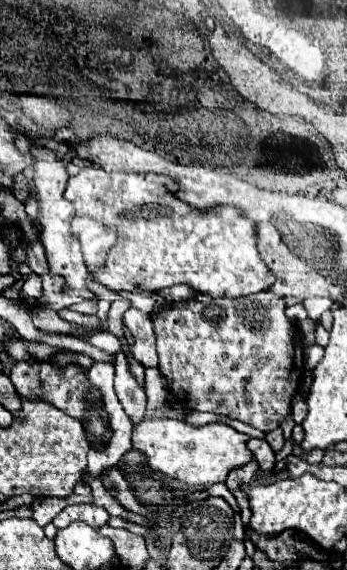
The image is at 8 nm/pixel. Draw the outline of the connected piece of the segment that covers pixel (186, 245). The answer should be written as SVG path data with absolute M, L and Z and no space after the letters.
M83 167L77 175L71 175L69 181L67 181L67 189L65 189L65 199L71 201L75 205L75 215L83 217L93 217L97 221L101 221L107 229L113 229L117 233L117 243L111 247L109 255L107 255L107 261L105 265L97 267L93 271L93 277L97 283L105 285L109 291L115 291L115 293L121 293L121 291L137 291L137 287L145 287L145 291L161 291L165 287L173 287L173 285L191 285L197 293L207 293L211 297L243 297L243 295L251 295L251 293L259 293L259 291L265 291L273 279L271 275L271 269L263 263L259 251L257 251L257 239L255 239L255 225L253 221L245 219L237 209L233 207L219 207L219 209L211 209L209 213L199 213L197 209L191 209L187 203L179 201L175 195L175 183L173 181L167 181L167 177L145 177L145 175L127 175L127 173L107 173L103 171L101 167Z

